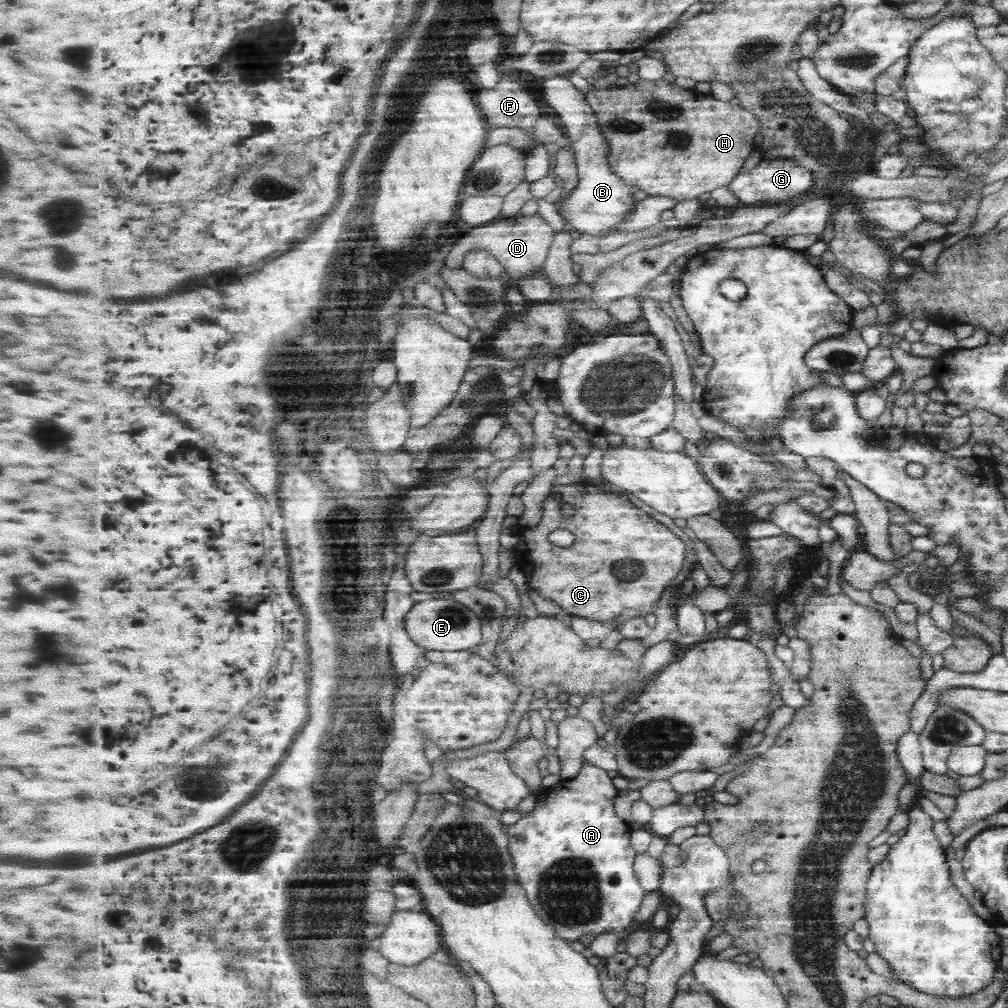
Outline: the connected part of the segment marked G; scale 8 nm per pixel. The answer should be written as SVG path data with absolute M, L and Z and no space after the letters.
M762 159L753 169L741 171L731 184L729 190L736 194L743 205L770 205L786 203L814 190L817 185L811 169L797 164L794 159Z

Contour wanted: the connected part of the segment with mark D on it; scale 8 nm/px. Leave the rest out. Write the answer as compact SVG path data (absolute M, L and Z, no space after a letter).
M519 213L505 219L498 218L488 225L468 229L460 235L445 257L445 265L457 269L462 266L467 255L474 250L486 250L503 265L509 278L516 282L541 272L555 235L556 233L549 226L547 220L538 213L533 216Z

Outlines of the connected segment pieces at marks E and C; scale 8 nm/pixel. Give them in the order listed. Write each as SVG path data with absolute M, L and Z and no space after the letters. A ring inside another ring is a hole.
M433 596L433 599L415 603L411 612L405 617L405 628L411 638L426 651L472 650L483 640L483 625L479 616L452 597L438 599Z
M584 481L570 486L554 486L550 489L550 493L559 494L563 501L571 505L571 507L575 510L575 516L571 516L570 518L569 516L565 516L565 514L561 512L559 501L546 498L541 506L542 520L540 523L533 528L520 528L520 531L517 534L520 542L518 543L517 548L513 550L513 554L515 556L515 565L517 565L525 574L528 586L537 591L539 596L555 602L571 617L579 616L579 618L587 618L587 620L595 620L595 622L611 623L611 621L615 618L621 616L621 612L625 612L627 608L639 610L640 617L647 616L647 614L655 614L660 607L659 602L661 602L661 598L663 598L665 590L669 588L669 584L675 580L676 574L681 572L681 568L683 568L683 564L685 564L685 552L687 552L687 550L685 550L685 544L681 542L679 536L673 534L673 532L671 532L665 524L657 522L655 518L658 516L642 505L634 505L631 500L627 498L619 498L619 494L613 494L613 492L605 493L603 490L597 488L597 486L588 485ZM559 528L567 528L567 530L571 530L571 533L577 536L577 542L575 542L573 546L569 546L567 548L559 548L559 546L555 546L556 544L551 542L550 536L553 532L559 532Z

